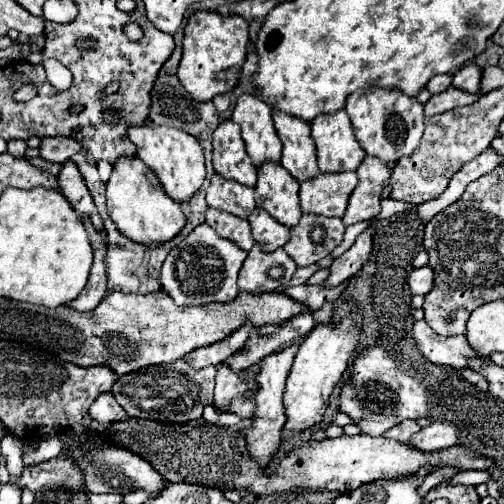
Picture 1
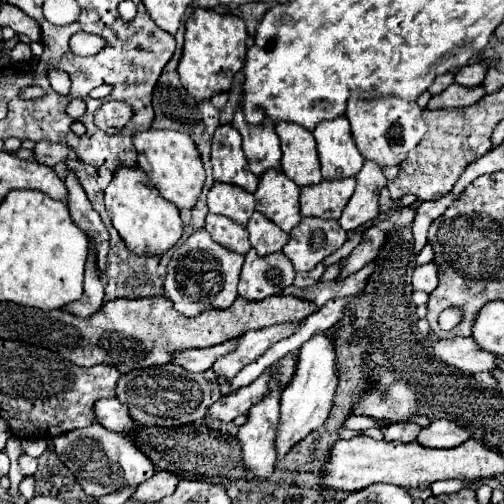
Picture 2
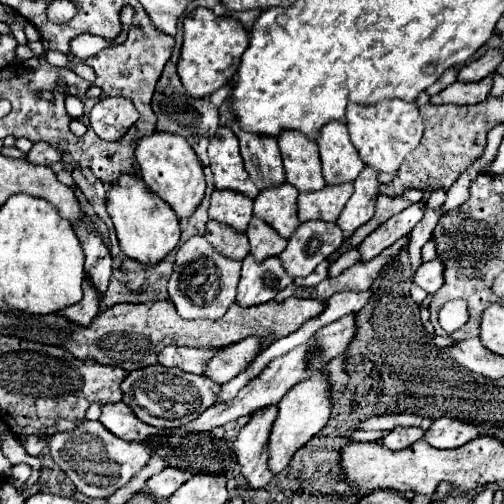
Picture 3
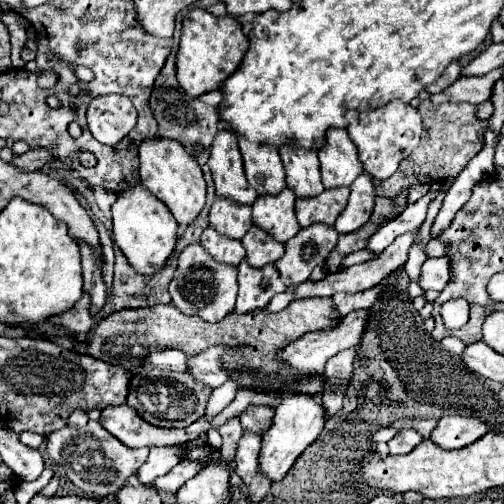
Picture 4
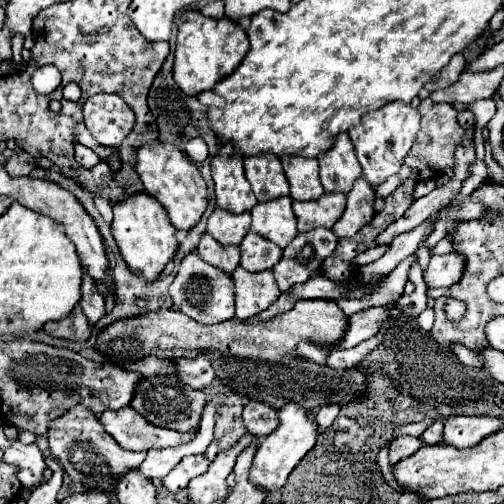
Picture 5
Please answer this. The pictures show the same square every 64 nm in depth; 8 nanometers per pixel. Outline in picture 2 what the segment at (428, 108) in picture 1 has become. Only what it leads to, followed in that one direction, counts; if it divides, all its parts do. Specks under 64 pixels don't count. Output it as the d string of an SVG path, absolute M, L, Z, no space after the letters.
M452 84L442 94L432 96L428 102L428 108L432 108L432 110L434 108L464 108L464 106L476 104L484 94L486 94L484 86L476 86L470 90L460 84Z

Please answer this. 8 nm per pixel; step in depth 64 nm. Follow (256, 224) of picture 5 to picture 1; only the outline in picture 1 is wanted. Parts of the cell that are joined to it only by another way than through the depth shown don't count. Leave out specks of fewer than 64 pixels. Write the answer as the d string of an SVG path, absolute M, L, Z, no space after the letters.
M266 162L258 170L256 204L280 224L292 228L302 216L298 202L298 186L298 180L292 178L288 170L284 170L280 164Z

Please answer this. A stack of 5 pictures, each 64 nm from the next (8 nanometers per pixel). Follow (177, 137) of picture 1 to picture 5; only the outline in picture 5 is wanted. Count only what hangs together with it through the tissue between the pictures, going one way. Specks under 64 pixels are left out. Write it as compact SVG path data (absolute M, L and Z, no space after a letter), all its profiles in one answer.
M150 142L138 150L136 172L138 172L146 192L150 196L154 196L166 208L168 218L176 230L188 232L190 228L196 226L196 222L200 222L200 218L208 206L206 182L198 170L198 166L184 152L180 152L172 144Z

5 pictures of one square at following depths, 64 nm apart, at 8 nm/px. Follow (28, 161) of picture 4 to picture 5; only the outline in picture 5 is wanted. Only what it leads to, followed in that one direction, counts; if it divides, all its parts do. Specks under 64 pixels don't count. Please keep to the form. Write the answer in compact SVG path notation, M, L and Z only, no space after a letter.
M18 152L16 156L6 160L4 168L10 176L28 176L30 170L34 170L34 158L26 152Z

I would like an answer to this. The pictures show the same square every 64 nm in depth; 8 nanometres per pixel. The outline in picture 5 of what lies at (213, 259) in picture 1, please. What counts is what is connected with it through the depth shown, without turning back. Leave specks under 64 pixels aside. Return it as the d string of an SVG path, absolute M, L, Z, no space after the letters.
M190 252L182 260L174 282L170 284L170 296L174 300L174 306L180 312L184 312L186 316L190 316L192 320L196 320L200 324L218 324L218 322L234 318L232 278L228 274L224 274L222 270L218 270L218 268L206 264L204 260L200 260L196 252Z

